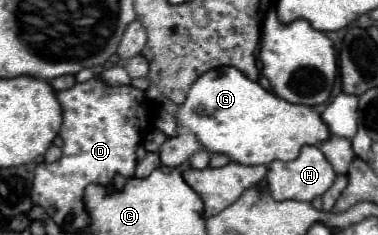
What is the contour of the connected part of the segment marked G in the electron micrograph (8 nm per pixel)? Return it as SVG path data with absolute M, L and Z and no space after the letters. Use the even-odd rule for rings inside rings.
M225 66L219 70L209 70L201 78L197 78L195 86L191 86L187 98L183 104L175 106L173 102L163 104L167 112L171 112L177 118L177 130L181 134L195 134L199 144L211 152L211 154L227 154L233 162L239 164L271 164L273 160L291 160L299 156L299 150L305 144L319 144L329 138L329 128L321 120L319 112L315 112L309 106L289 104L287 100L267 92L257 82L249 80L245 74L241 74L237 68Z

